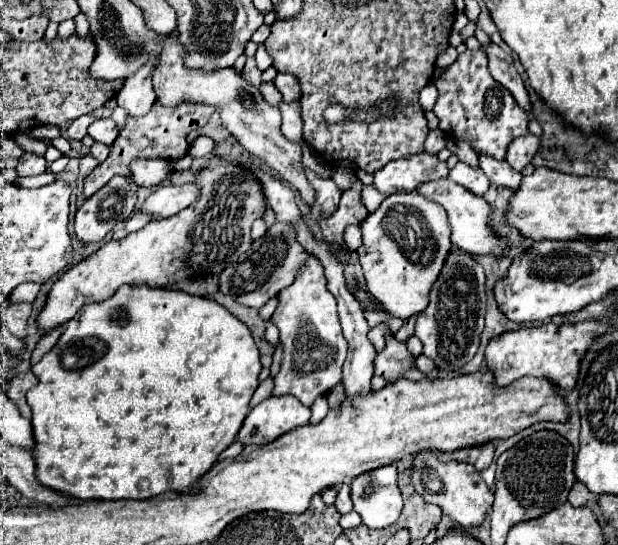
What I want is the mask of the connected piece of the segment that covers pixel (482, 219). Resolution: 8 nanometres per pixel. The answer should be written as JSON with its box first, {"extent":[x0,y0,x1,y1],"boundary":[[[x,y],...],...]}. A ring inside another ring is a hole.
{"extent":[415,178,509,256],"boundary":[[[447,178],[443,180],[431,180],[431,182],[423,182],[415,188],[421,196],[441,204],[447,212],[449,218],[449,226],[451,226],[451,242],[455,248],[465,250],[473,256],[503,256],[503,252],[507,252],[509,242],[505,236],[499,236],[493,226],[491,226],[491,204],[475,194],[469,194],[463,186],[457,186],[455,182],[449,182]]]}

